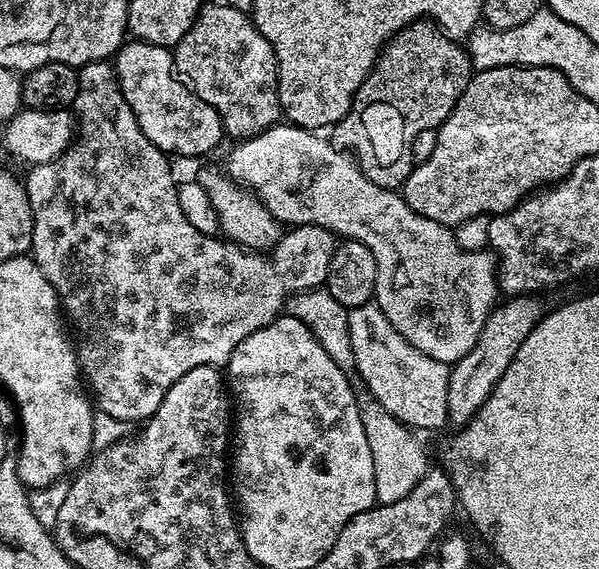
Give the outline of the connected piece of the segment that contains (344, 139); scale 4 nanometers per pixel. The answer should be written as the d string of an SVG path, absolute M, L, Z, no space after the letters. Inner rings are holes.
M420 19L405 26L383 46L351 110L333 126L335 148L350 154L373 183L398 190L413 168L413 139L426 129L438 130L472 76L466 48L456 38L448 37L438 24Z

